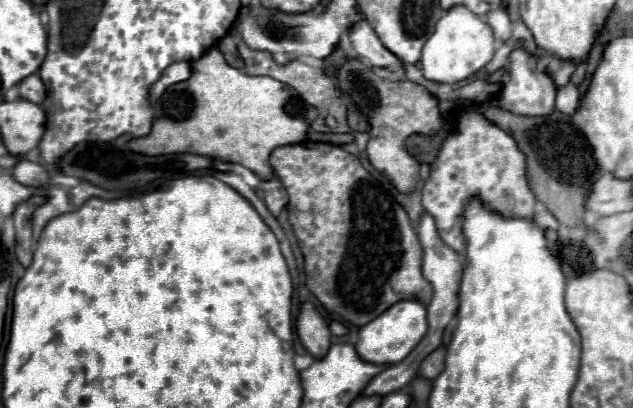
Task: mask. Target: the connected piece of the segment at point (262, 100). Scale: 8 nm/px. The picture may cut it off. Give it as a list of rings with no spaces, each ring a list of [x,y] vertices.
[[[212,48],[200,60],[192,62],[192,74],[188,80],[172,84],[156,102],[154,102],[154,124],[148,136],[134,138],[128,142],[132,152],[140,152],[146,156],[160,154],[176,154],[190,152],[208,158],[216,158],[222,162],[242,164],[252,170],[258,178],[270,180],[274,176],[268,156],[278,146],[300,144],[306,140],[308,126],[318,118],[318,110],[306,104],[296,90],[290,86],[270,78],[270,76],[248,76],[236,68],[232,68],[224,56]]]

